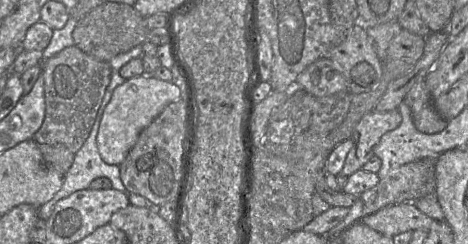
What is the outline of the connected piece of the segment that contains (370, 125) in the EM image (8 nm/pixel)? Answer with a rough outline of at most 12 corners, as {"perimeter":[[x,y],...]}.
{"perimeter":[[397,109],[373,110],[353,130],[341,171],[349,177],[375,155],[381,137],[396,129]]}

